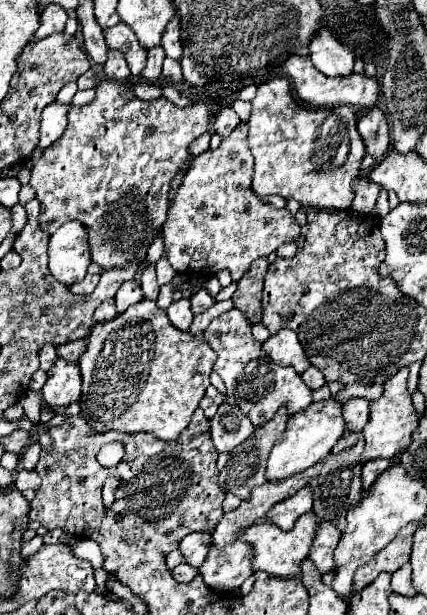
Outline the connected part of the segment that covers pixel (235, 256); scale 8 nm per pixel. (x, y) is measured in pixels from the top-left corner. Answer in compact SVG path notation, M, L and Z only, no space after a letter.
M242 121L228 139L222 139L218 149L208 149L200 153L192 167L188 169L188 175L184 175L182 185L178 187L172 205L168 209L168 219L162 225L162 237L164 237L164 257L178 273L188 271L204 271L204 275L216 275L222 269L228 269L232 273L232 279L238 281L250 265L260 259L274 253L282 243L294 243L300 237L300 225L290 215L288 209L276 209L270 203L264 203L256 197L256 193L250 187L252 173L254 173L254 159L250 155L248 143L248 125Z

